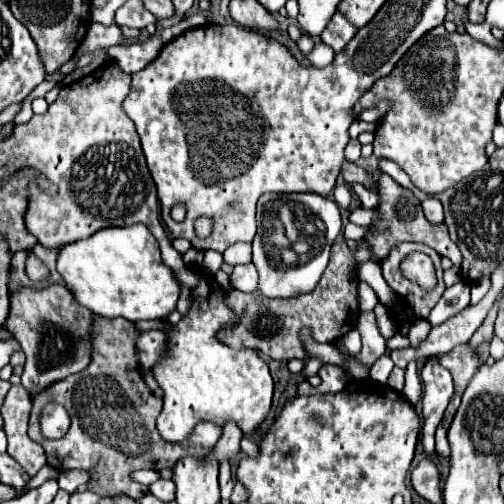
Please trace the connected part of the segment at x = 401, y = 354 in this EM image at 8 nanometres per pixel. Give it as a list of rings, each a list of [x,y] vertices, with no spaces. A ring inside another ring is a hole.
[[[487,293],[477,305],[469,305],[461,313],[449,317],[439,327],[433,327],[429,337],[421,343],[419,349],[411,349],[411,347],[395,349],[395,351],[391,351],[389,357],[393,359],[393,363],[397,367],[405,369],[411,359],[419,361],[419,359],[427,359],[429,355],[449,353],[453,347],[467,343],[471,339],[471,335],[477,331],[477,327],[483,323],[485,315],[493,307],[493,301],[495,301],[495,297],[491,297]]]

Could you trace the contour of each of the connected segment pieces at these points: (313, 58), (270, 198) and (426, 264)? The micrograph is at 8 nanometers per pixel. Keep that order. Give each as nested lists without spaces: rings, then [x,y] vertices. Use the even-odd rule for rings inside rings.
[[[317,41],[317,43],[315,43],[315,49],[311,51],[311,55],[309,55],[307,59],[309,59],[309,63],[315,65],[315,67],[327,67],[327,65],[333,61],[333,51],[331,51],[331,47],[327,47],[325,43]]]
[[[311,193],[261,195],[257,201],[257,235],[253,239],[253,263],[259,271],[259,293],[265,297],[273,295],[273,297],[289,299],[289,297],[297,297],[301,293],[313,291],[329,263],[329,251],[339,231],[341,231],[339,207],[335,201],[327,197],[311,195]],[[281,209],[291,209],[293,225],[299,231],[297,241],[291,241],[287,237],[285,223],[279,217]],[[285,249],[291,249],[297,255],[295,263],[287,263],[283,259]]]
[[[409,253],[401,261],[401,275],[425,290],[432,289],[437,283],[435,267],[425,253]]]

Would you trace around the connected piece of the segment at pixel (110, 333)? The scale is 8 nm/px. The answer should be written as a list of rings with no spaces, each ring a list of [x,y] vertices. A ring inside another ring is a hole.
[[[93,315],[91,335],[103,335],[103,341],[99,341],[99,347],[93,347],[89,367],[83,369],[81,373],[75,373],[75,375],[63,379],[61,383],[47,387],[43,393],[33,397],[33,411],[31,411],[31,419],[29,419],[29,435],[31,435],[33,441],[37,441],[45,449],[47,463],[51,467],[55,467],[59,471],[69,471],[69,469],[87,471],[89,473],[89,491],[93,491],[101,497],[127,493],[133,499],[141,499],[149,493],[149,487],[133,481],[131,479],[133,471],[137,471],[137,469],[155,469],[155,471],[173,469],[185,457],[191,457],[191,455],[203,457],[203,455],[207,455],[207,451],[211,451],[215,447],[217,439],[221,437],[221,429],[215,427],[215,423],[203,421],[195,427],[195,431],[187,439],[187,443],[167,443],[155,427],[155,419],[159,417],[163,401],[151,393],[151,389],[147,387],[145,379],[139,373],[139,359],[137,359],[135,343],[137,343],[137,337],[141,335],[141,331],[131,321],[127,321],[123,317],[103,319],[99,315]],[[47,401],[57,401],[59,405],[63,405],[67,409],[69,417],[71,417],[71,427],[59,441],[45,441],[45,437],[41,435],[41,429],[39,429],[41,409]]]

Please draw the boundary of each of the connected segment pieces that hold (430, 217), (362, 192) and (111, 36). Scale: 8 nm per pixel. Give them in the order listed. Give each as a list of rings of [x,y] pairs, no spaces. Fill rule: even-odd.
[[[427,197],[421,205],[423,205],[425,217],[427,217],[427,221],[429,221],[429,223],[439,225],[439,223],[443,221],[443,207],[441,207],[441,203],[439,203],[439,199],[437,199],[437,197]]]
[[[354,183],[352,188],[354,193],[360,198],[364,209],[372,209],[377,207],[379,195],[377,195],[376,191],[368,190],[359,183]]]
[[[93,23],[87,31],[87,37],[83,41],[83,45],[79,47],[79,51],[75,53],[75,57],[83,57],[83,55],[91,55],[99,49],[105,49],[105,47],[113,47],[113,45],[121,45],[125,41],[121,29],[117,25],[111,25],[111,27],[105,27],[101,23]]]

